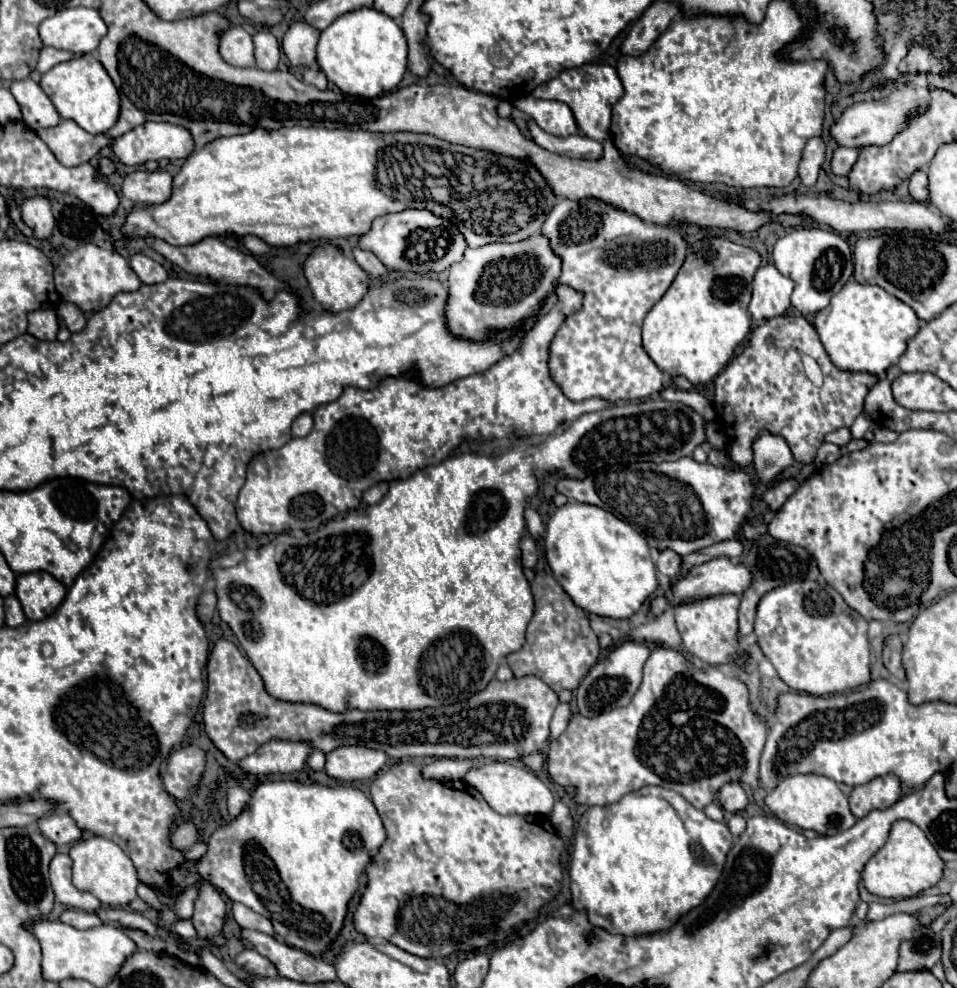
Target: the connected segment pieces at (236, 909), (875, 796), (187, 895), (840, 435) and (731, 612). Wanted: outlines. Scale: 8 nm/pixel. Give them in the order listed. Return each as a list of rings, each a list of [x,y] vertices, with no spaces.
[[[235,902],[233,908],[231,908],[231,912],[233,912],[233,918],[237,920],[237,924],[239,924],[241,928],[257,930],[257,932],[263,932],[263,934],[273,934],[271,922],[269,922],[265,916],[253,912],[251,908],[247,908],[247,906]]]
[[[889,774],[871,780],[869,784],[855,786],[849,796],[851,812],[855,818],[863,818],[869,810],[885,810],[893,806],[901,797],[901,782],[897,776]]]
[[[189,888],[189,890],[185,890],[185,892],[181,892],[179,896],[177,896],[177,902],[175,902],[175,914],[179,916],[179,918],[191,918],[191,914],[193,914],[193,900],[197,898],[197,890],[195,888]]]
[[[840,428],[825,436],[825,442],[830,442],[839,446],[844,446],[844,444],[848,443],[851,440],[851,438],[851,432],[848,428]]]
[[[721,594],[715,598],[705,598],[701,602],[677,606],[675,622],[683,640],[683,648],[711,666],[721,666],[721,664],[743,666],[747,662],[747,654],[739,646],[741,642],[739,642],[737,610],[739,610],[739,598],[735,594]]]

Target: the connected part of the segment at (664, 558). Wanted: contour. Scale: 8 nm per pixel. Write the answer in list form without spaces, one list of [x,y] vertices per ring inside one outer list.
[[[663,550],[659,554],[659,560],[657,560],[657,570],[663,572],[665,576],[673,578],[679,574],[679,568],[681,568],[681,558],[677,552],[671,552],[671,550]]]

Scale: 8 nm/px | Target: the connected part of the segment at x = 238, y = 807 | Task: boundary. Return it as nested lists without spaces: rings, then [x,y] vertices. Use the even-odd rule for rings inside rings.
[[[231,778],[227,784],[229,784],[229,788],[227,788],[227,812],[229,812],[229,818],[235,820],[235,816],[239,816],[239,812],[243,812],[243,804],[247,804],[249,794],[243,788],[239,788],[235,778]]]

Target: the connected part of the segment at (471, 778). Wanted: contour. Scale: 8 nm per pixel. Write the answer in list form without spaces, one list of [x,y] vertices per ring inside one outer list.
[[[491,760],[489,764],[483,764],[479,768],[471,768],[463,778],[465,784],[473,786],[481,792],[485,802],[499,814],[549,814],[553,810],[553,794],[549,788],[531,772],[527,772],[521,766],[515,766],[511,762],[497,762]]]

